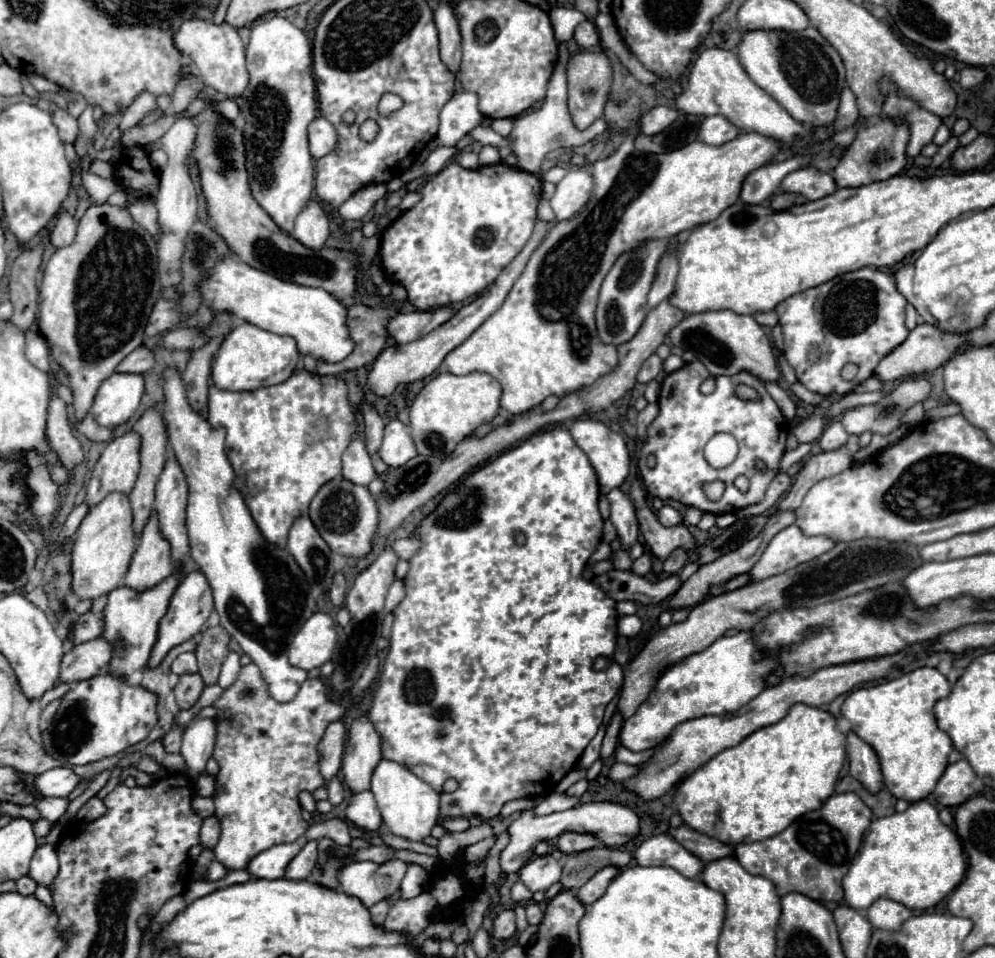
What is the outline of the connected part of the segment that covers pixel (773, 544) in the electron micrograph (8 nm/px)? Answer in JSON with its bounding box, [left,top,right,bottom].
[748,525,834,583]

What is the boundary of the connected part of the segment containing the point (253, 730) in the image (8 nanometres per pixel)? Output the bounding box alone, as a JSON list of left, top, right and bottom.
[214,663,346,871]

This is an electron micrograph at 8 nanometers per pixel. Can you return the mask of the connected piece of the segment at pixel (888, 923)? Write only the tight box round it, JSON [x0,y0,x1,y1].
[866,899,912,931]

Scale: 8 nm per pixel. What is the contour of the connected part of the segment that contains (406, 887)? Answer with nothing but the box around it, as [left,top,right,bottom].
[402,865,428,899]

